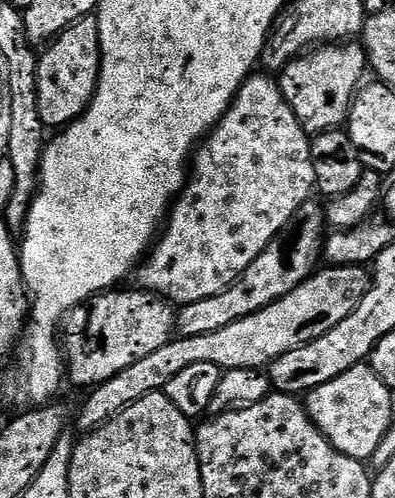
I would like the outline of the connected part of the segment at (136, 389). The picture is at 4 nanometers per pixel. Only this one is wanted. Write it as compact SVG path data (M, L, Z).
M334 265L318 268L313 276L309 277L295 291L283 295L271 307L263 307L263 311L255 311L255 315L247 315L247 319L235 319L235 323L230 323L228 327L223 327L219 331L211 331L211 335L191 335L190 337L174 336L172 341L163 343L163 347L151 355L146 355L143 359L135 359L131 367L123 367L119 375L104 381L102 385L94 385L88 390L89 398L81 405L81 410L77 413L77 425L81 428L82 434L93 432L107 424L112 417L119 415L131 403L143 399L143 395L163 391L179 371L187 367L192 367L194 363L215 363L223 371L227 369L260 369L264 370L269 362L287 355L287 351L295 351L331 331L331 327L339 327L359 303L363 303L363 295L367 295L371 284L371 273L365 265Z

